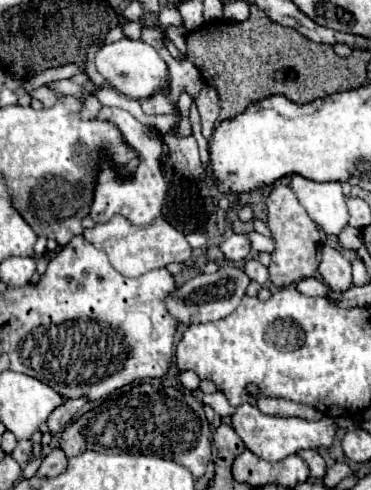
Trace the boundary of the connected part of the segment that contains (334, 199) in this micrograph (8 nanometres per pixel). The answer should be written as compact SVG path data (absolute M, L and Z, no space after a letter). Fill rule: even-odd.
M292 176L290 186L312 222L316 222L326 234L338 236L348 226L350 214L340 182L314 182L302 176Z

